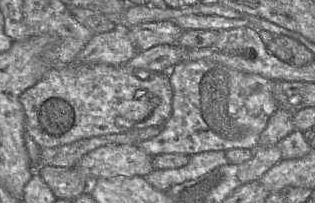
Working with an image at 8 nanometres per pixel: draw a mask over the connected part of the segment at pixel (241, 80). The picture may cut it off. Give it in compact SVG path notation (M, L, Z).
M210 60L181 61L168 73L173 90L172 113L154 138L143 141L139 147L148 155L194 155L206 151L227 151L233 148L256 149L259 137L269 118L277 110L272 94L274 80L258 74L244 73Z

